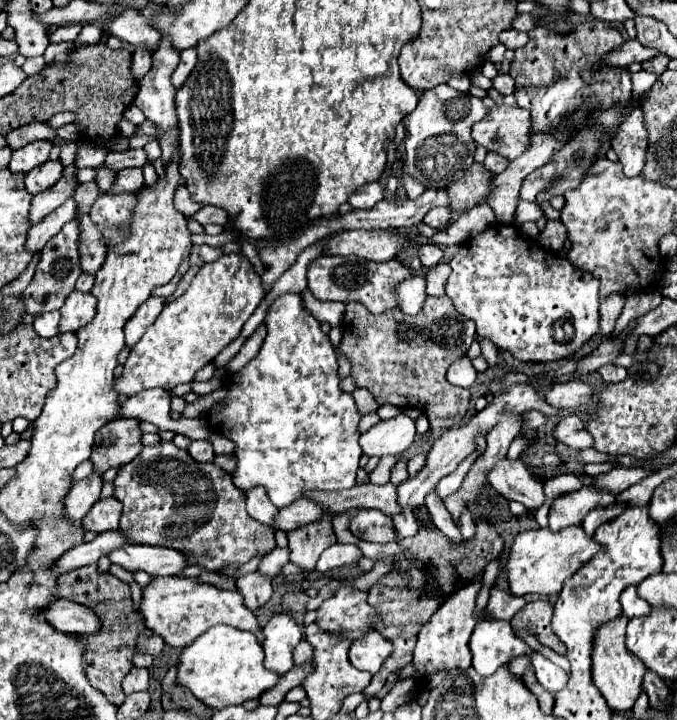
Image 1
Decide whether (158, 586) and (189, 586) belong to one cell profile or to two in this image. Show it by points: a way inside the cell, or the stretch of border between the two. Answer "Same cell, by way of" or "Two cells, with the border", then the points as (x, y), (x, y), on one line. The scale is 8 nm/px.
Same cell, by way of (174, 587)

